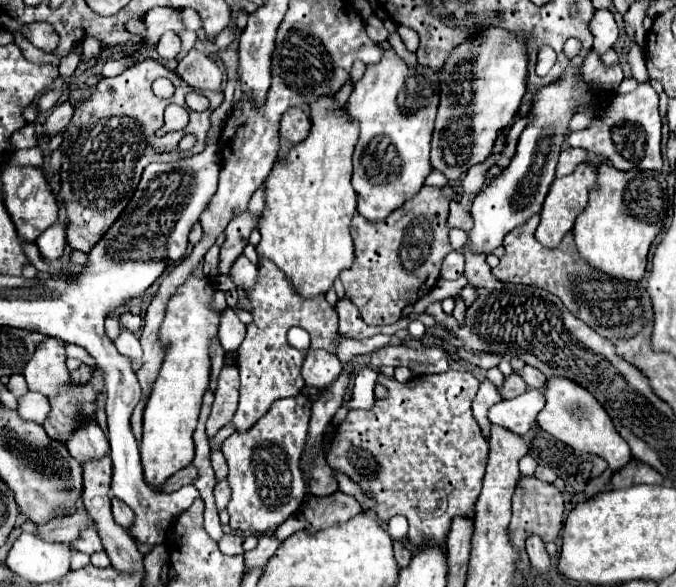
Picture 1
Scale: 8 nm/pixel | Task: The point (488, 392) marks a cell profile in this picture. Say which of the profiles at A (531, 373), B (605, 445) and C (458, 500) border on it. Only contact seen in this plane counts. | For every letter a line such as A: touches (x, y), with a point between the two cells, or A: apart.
A: apart
B: apart
C: touches (473, 415)

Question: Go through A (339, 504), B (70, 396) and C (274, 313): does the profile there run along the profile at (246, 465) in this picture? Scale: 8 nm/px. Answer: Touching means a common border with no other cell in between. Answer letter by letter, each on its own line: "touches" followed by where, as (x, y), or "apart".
A: touches (303, 502)
B: apart
C: touches (266, 412)

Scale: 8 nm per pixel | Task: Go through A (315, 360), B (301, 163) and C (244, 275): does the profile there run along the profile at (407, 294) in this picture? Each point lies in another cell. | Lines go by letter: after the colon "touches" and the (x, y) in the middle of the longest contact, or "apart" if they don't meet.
A: apart
B: touches (352, 244)
C: apart

